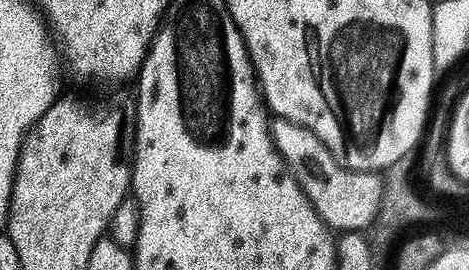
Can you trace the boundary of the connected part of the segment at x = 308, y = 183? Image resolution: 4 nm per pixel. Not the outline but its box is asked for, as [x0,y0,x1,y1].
[269,118,383,233]

